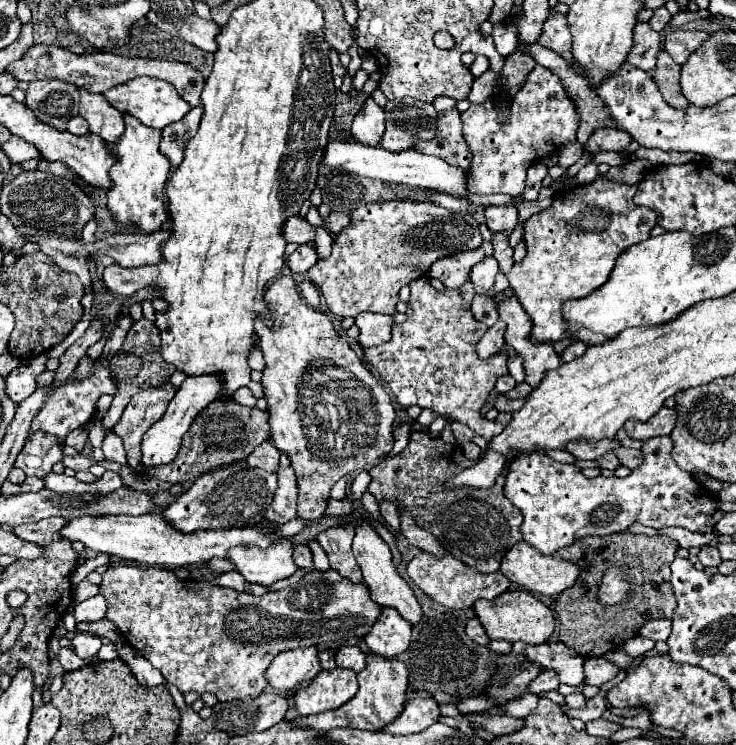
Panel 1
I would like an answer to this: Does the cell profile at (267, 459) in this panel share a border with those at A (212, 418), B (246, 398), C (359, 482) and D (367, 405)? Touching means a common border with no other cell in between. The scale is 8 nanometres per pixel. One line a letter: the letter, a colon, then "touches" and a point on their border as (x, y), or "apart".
A: touches (255, 448)
B: apart
C: apart
D: touches (275, 445)

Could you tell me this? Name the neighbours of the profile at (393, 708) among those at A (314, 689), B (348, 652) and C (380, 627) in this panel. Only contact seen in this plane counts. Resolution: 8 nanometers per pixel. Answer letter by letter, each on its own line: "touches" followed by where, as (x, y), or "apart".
A: touches (339, 706)
B: touches (364, 665)
C: touches (383, 656)

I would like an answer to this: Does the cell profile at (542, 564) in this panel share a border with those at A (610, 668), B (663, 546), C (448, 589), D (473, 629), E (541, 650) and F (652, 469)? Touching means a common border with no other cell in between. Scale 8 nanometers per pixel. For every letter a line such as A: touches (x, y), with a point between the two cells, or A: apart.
A: apart
B: touches (577, 576)
C: touches (504, 575)
D: apart
E: apart
F: touches (536, 549)

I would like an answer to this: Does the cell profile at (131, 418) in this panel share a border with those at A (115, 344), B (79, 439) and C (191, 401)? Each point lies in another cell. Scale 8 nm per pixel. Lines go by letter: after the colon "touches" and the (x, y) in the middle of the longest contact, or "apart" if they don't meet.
A: apart
B: apart
C: touches (150, 427)

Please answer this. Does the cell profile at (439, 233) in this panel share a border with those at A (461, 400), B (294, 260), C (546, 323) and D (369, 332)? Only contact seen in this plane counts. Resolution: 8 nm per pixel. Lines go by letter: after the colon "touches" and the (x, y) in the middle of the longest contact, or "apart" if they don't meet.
A: touches (416, 279)
B: touches (311, 266)
C: apart
D: touches (374, 312)

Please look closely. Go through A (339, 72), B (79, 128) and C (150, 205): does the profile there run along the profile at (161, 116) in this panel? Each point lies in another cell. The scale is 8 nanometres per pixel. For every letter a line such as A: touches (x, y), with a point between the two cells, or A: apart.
A: apart
B: apart
C: touches (141, 122)

